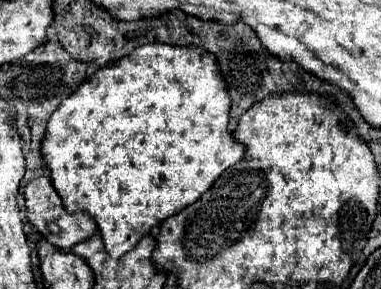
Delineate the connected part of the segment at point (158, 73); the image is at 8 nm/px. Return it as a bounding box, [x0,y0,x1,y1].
[41,43,245,259]

